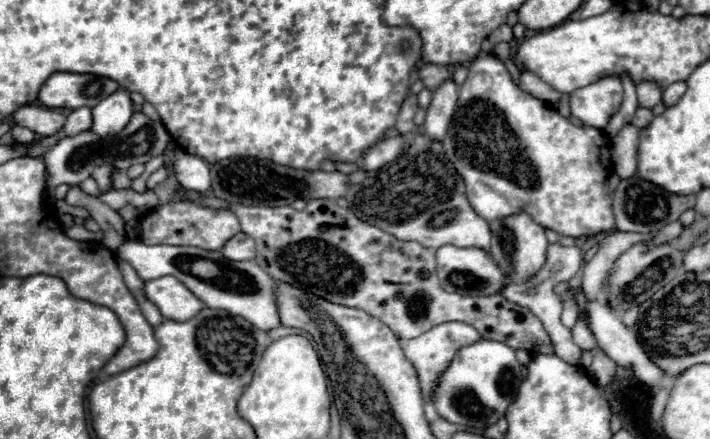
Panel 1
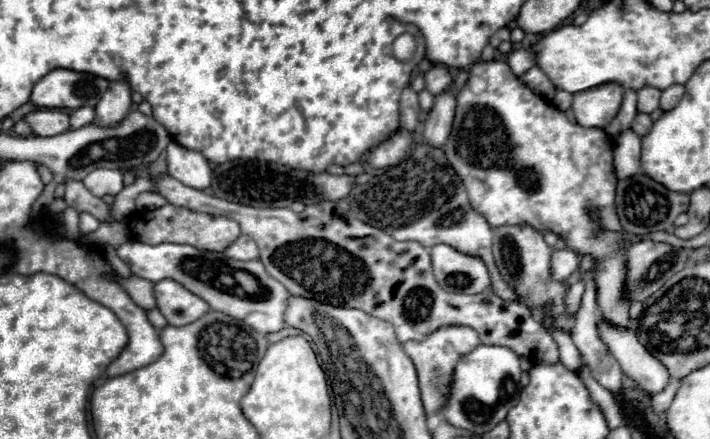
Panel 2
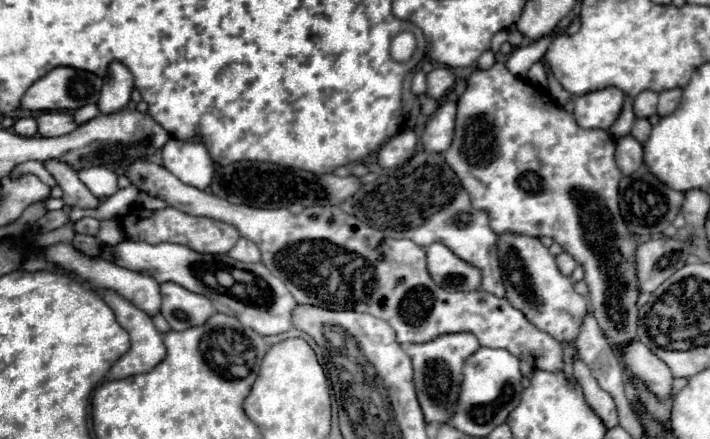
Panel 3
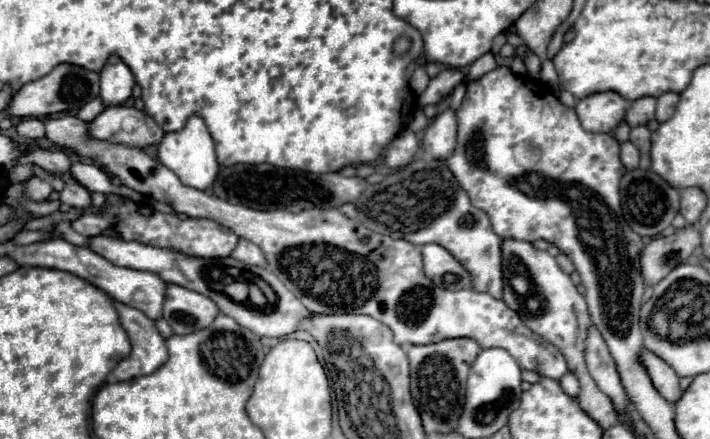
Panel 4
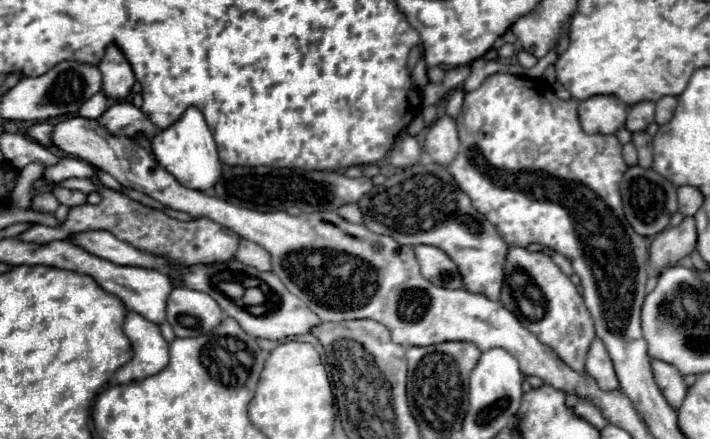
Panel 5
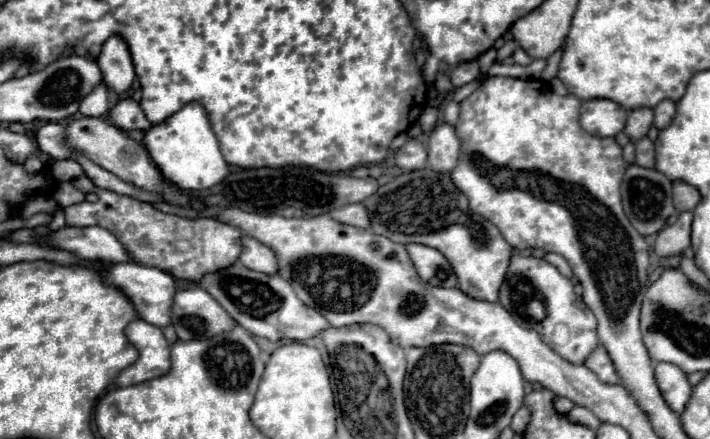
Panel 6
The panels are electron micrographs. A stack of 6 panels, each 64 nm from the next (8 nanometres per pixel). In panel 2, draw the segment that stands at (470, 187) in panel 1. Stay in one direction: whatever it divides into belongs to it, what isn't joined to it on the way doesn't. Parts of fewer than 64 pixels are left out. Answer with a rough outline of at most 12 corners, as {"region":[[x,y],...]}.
{"region":[[476,62],[444,154],[492,228],[592,258],[632,328],[612,138]]}

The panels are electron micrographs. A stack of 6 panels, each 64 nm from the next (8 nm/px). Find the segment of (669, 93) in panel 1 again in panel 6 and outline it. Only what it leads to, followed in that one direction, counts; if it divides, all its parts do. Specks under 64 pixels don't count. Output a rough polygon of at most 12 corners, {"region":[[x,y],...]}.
{"region":[[662,100],[654,108],[654,126],[666,128],[676,112],[672,100]]}

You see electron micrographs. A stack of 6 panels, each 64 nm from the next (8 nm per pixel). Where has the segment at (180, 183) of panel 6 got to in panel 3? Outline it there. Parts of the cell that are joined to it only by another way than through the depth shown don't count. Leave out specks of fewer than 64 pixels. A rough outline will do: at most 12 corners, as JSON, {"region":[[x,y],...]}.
{"region":[[170,138],[162,162],[206,190],[214,162],[202,138]]}

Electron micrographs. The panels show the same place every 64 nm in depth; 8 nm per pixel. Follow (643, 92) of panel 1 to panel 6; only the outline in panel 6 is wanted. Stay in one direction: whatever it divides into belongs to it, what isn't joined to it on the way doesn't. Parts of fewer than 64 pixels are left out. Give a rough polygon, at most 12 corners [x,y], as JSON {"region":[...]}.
{"region":[[638,108],[628,114],[624,134],[638,142],[654,120],[650,108]]}

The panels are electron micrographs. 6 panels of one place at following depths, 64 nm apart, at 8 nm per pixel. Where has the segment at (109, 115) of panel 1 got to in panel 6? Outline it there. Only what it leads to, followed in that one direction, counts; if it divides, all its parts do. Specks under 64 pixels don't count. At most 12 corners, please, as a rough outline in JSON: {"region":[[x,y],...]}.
{"region":[[120,36],[102,44],[96,62],[108,88],[124,92],[136,74]]}

